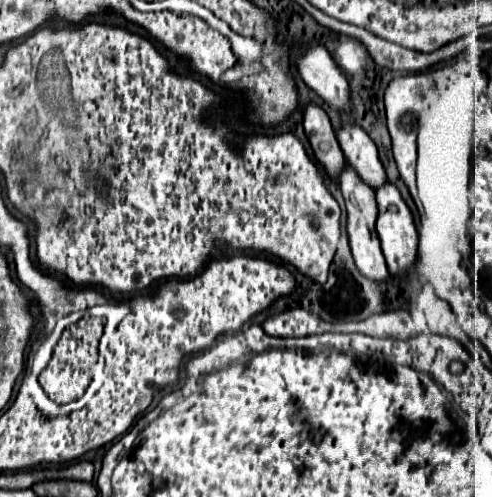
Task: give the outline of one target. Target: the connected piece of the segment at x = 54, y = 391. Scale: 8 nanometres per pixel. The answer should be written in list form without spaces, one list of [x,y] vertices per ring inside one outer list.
[[[84,317],[62,332],[51,359],[39,376],[44,392],[57,404],[64,405],[80,398],[89,386],[92,366],[98,360],[98,345],[103,332],[101,322],[99,317]]]

